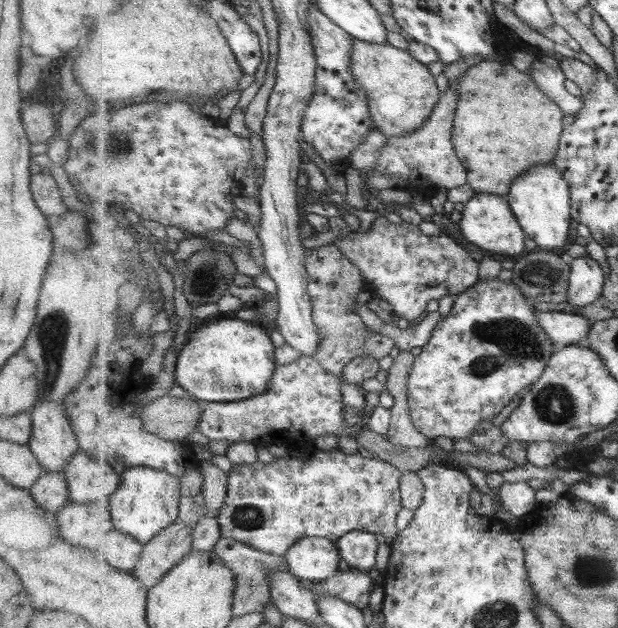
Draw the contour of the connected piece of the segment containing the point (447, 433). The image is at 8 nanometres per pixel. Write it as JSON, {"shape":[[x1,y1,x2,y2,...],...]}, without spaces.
{"shape":[[493,279,493,281,479,280,473,287,469,287,467,291,456,297,451,311,437,325,433,338,425,348,421,349,422,352,416,357,414,367,411,369,408,384,409,406,411,419,417,431,431,439,434,437,449,437,452,440,469,438,479,426,485,425,485,422,489,422,493,417,499,415,515,399,519,391,525,389,528,385,534,385,543,376,549,361,558,348,548,337,548,333,541,328,539,317,537,317,539,311,534,310,532,304,532,300,523,293,521,287,517,287,517,284,512,281,500,281,499,279]]}

